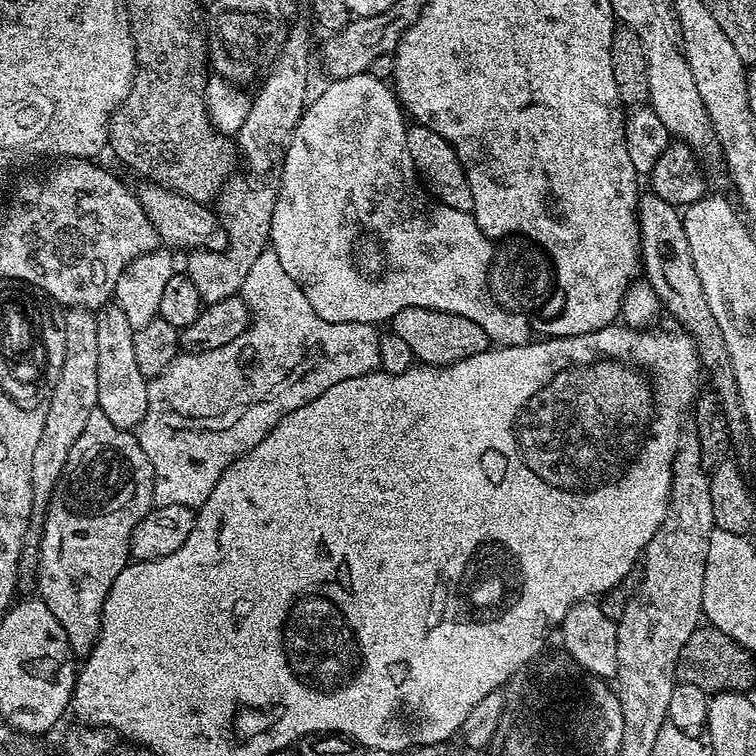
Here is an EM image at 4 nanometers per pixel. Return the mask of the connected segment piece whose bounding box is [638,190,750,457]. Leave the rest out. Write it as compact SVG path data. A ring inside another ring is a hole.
M648 190L641 195L638 202L638 222L643 279L648 280L650 286L654 286L654 294L658 294L661 309L667 315L669 312L676 319L673 321L696 343L701 367L705 369L707 377L709 374L712 378L711 391L729 428L729 438L735 445L735 455L744 456L750 451L748 423L742 410L742 398L738 394L738 382L734 378L734 366L726 350L726 338L722 338L722 329L714 319L714 314L710 314L706 293L702 291L702 282L698 279L698 270L694 270L694 257L690 254L690 242L686 239L686 226L681 209L675 208L673 204L658 198L658 194Z

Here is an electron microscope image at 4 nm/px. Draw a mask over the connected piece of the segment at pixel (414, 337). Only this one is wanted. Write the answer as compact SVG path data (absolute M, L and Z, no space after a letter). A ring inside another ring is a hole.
M406 306L406 310L398 310L390 321L390 332L410 346L413 357L420 364L447 366L467 356L482 354L490 347L486 330L482 330L478 322L470 322L470 318L462 318L462 314L426 310L422 306Z

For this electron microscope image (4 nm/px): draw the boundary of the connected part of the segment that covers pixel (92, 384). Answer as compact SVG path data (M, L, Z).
M70 308L63 313L62 327L66 330L66 355L62 361L62 374L58 382L51 385L52 397L44 408L42 438L34 449L34 458L30 464L32 478L32 513L24 539L24 549L18 562L18 588L21 593L33 591L40 570L40 536L44 533L44 513L56 493L56 483L62 478L66 458L78 442L78 434L86 427L90 414L98 411L98 322L96 312L86 308Z

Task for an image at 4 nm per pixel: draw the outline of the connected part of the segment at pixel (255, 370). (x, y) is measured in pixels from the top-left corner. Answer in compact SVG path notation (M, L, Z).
M266 250L250 266L239 291L250 313L247 330L218 350L184 352L162 374L148 380L146 418L138 429L138 439L156 475L157 505L200 509L226 466L258 446L286 414L314 402L346 378L379 369L380 352L350 348L348 354L338 348L308 348L308 334L302 330L300 318L290 318L290 288L295 285L282 270L278 254Z

